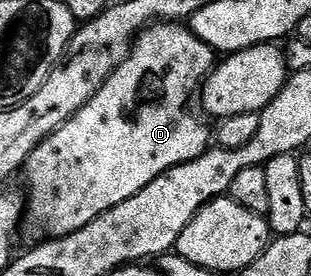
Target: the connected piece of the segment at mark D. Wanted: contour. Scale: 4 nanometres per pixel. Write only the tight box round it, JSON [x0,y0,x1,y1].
[25,22,216,237]

